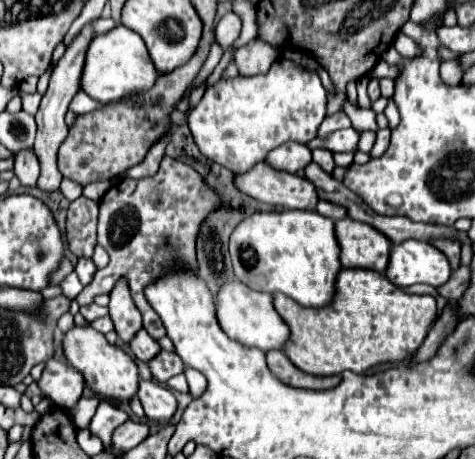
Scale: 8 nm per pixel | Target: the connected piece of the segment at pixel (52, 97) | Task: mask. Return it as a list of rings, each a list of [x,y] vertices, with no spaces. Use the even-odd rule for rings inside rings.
[[[92,22],[84,24],[84,28],[80,30],[80,34],[68,44],[64,56],[58,60],[52,78],[50,78],[50,86],[42,98],[42,104],[36,112],[36,124],[38,124],[38,134],[36,134],[36,142],[34,142],[34,152],[40,160],[40,178],[38,178],[38,188],[42,190],[56,190],[62,182],[62,174],[58,170],[58,148],[64,142],[64,138],[68,136],[68,126],[64,122],[64,116],[68,112],[70,100],[76,96],[76,92],[80,90],[80,70],[84,70],[84,50],[88,50],[88,42],[92,42],[94,38],[94,26]]]

